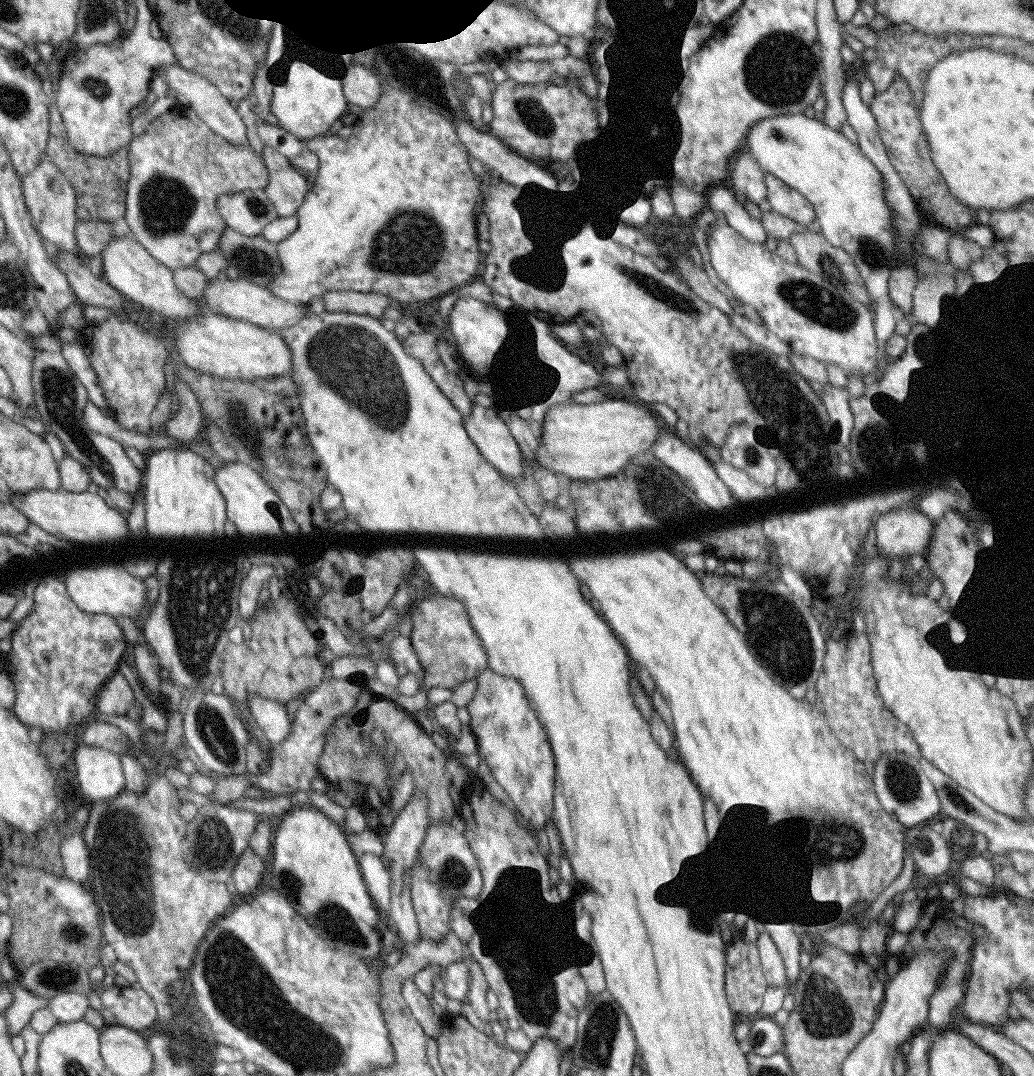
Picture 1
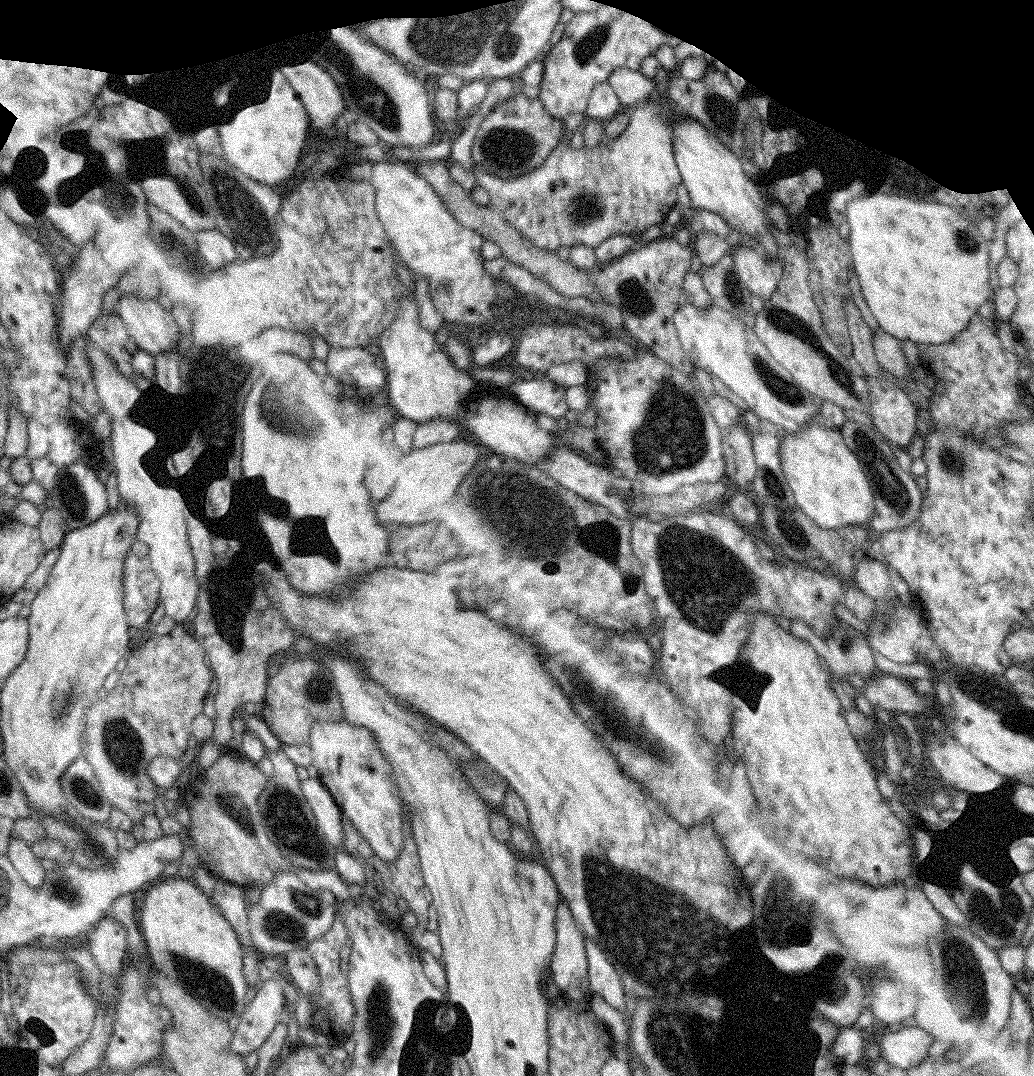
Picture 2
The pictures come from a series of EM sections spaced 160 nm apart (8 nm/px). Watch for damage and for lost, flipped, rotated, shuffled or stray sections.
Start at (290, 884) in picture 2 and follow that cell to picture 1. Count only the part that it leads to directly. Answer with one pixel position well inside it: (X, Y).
(450, 862)

